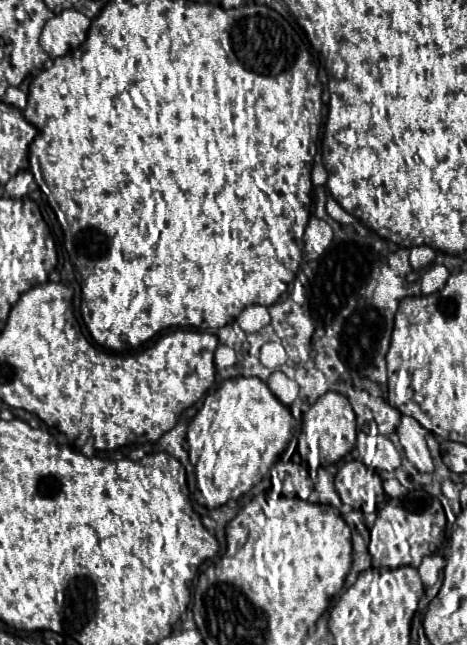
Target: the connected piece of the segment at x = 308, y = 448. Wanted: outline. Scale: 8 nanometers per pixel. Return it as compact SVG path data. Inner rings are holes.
M328 391L302 415L302 433L298 438L298 448L302 459L306 459L308 471L340 461L354 449L354 443L356 443L356 417L344 395Z

